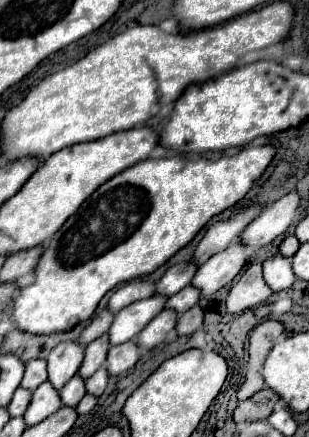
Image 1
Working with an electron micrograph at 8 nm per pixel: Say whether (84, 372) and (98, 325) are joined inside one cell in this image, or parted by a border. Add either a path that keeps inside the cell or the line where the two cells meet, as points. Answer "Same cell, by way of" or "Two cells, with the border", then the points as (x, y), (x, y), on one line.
Two cells, with the border (85, 346), (88, 346), (90, 343), (93, 343), (95, 340), (98, 340), (102, 335), (107, 334)

